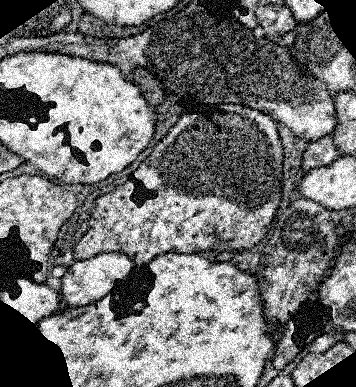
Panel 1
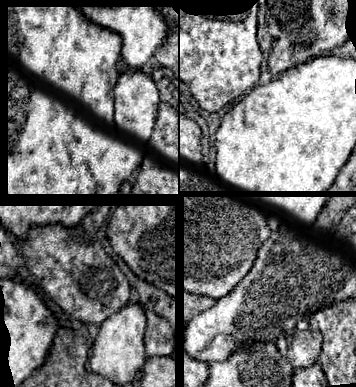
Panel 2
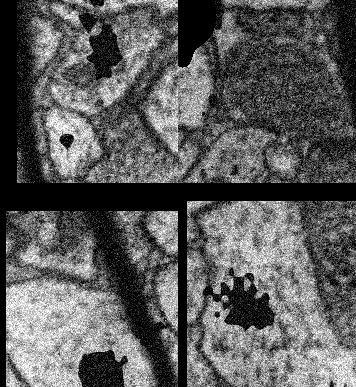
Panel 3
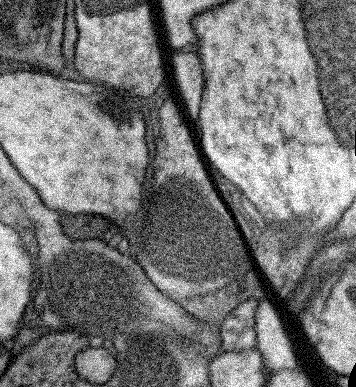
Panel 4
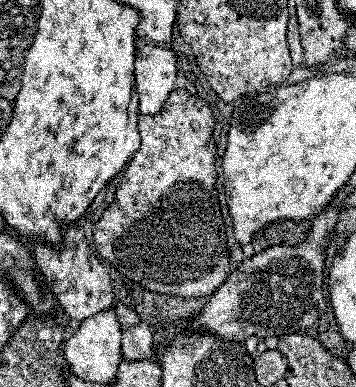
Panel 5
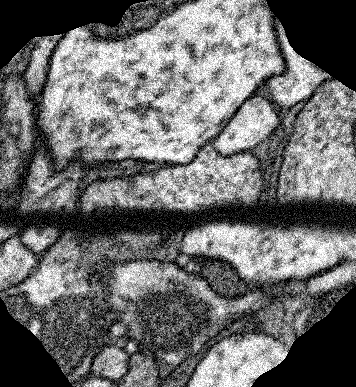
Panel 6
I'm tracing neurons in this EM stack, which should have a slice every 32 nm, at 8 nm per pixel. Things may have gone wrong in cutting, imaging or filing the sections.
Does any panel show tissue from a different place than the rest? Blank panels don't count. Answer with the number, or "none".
none

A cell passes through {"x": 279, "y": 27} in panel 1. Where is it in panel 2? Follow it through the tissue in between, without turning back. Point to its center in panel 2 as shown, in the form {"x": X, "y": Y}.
{"x": 304, "y": 350}

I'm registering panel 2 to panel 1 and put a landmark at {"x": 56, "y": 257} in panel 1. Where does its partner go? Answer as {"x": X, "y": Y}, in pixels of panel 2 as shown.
{"x": 172, "y": 81}

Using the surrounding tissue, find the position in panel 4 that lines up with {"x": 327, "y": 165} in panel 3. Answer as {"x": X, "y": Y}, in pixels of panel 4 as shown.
{"x": 146, "y": 368}

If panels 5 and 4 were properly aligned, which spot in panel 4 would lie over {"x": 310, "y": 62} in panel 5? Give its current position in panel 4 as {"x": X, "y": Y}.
{"x": 52, "y": 60}

